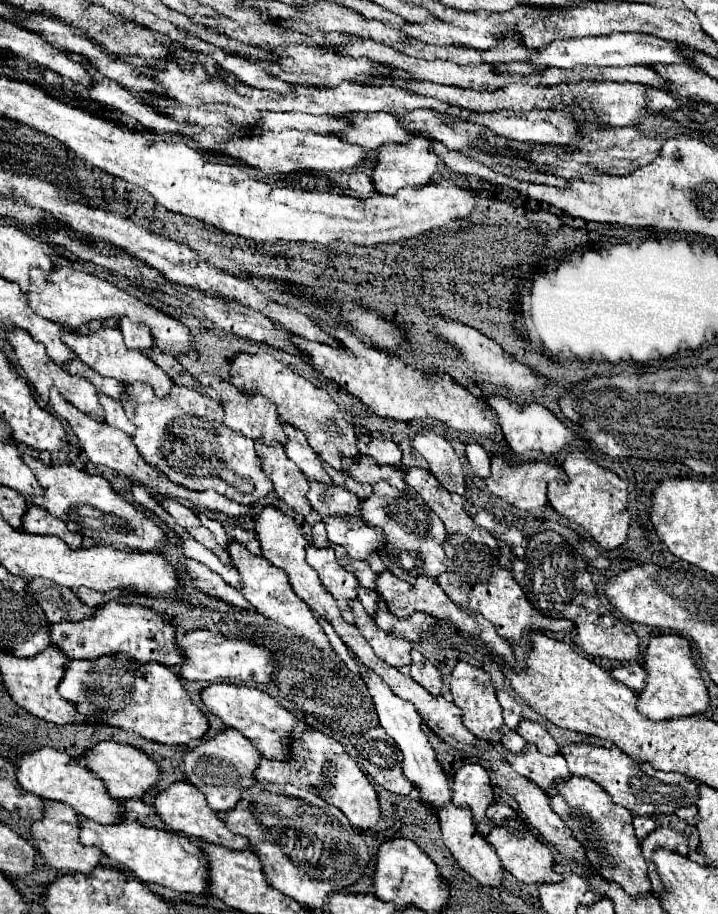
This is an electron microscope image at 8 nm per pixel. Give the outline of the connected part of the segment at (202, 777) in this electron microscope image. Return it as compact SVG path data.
M234 728L218 732L214 738L204 740L196 748L188 750L184 756L188 782L194 784L206 796L208 806L214 812L226 812L230 810L230 806L236 806L236 802L242 798L242 790L254 784L252 770L258 766L258 762L260 762L258 750L250 746L248 738L244 738Z

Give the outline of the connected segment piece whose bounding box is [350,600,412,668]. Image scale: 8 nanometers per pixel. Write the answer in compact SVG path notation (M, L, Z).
M360 600L350 602L350 606L352 606L354 618L356 618L356 628L368 640L368 644L372 646L372 650L376 652L378 658L382 658L388 666L394 666L394 668L402 668L402 666L412 664L412 660L410 660L412 644L410 642L404 642L402 638L392 638L382 628L378 628L374 618L368 616L366 610L362 608Z

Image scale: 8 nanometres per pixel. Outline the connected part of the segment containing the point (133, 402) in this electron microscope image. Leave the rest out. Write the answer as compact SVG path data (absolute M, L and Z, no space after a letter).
M126 386L128 400L122 402L128 420L136 424L132 440L144 456L172 482L192 490L216 490L240 504L256 504L274 492L274 484L264 474L254 442L228 430L222 406L198 390L176 386L168 398L156 398L150 386Z

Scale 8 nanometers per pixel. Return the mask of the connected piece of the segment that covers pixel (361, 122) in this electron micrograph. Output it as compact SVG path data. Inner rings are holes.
M346 114L348 120L352 120L352 128L348 132L342 132L340 136L348 142L356 142L362 146L368 146L370 150L380 148L388 142L400 142L414 138L416 132L408 130L398 116L392 114Z

